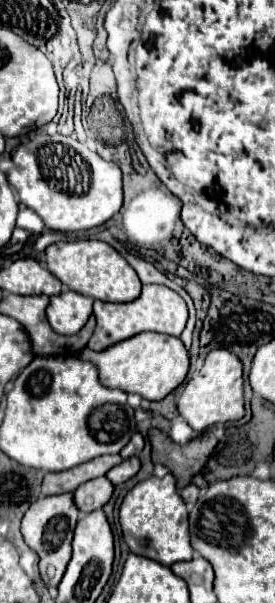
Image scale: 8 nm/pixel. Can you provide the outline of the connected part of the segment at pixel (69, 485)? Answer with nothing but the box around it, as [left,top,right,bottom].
[41,454,123,496]

